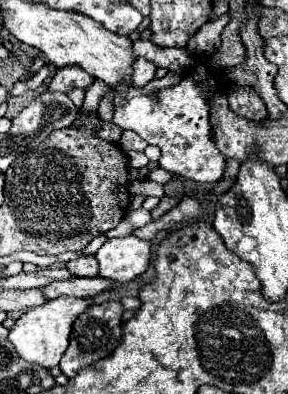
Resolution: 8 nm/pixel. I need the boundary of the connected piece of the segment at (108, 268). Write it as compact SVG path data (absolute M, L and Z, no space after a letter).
M128 234L124 238L108 238L96 252L96 260L100 264L98 276L126 284L148 270L150 252L152 242L138 238L136 234Z

